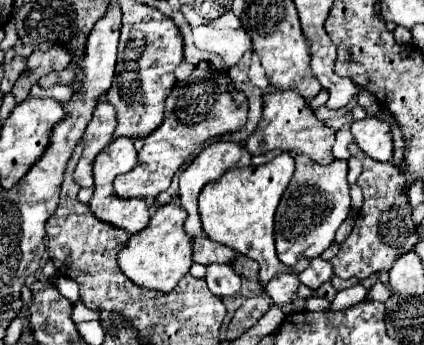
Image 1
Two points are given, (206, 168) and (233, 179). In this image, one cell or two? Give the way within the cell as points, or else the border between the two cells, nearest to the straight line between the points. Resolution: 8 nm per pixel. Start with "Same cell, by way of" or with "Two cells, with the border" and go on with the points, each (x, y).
Two cells, with the border (204, 235), (199, 211), (199, 195), (202, 191), (202, 188), (204, 188), (205, 185), (212, 183), (214, 180), (221, 178), (228, 170), (251, 165)

